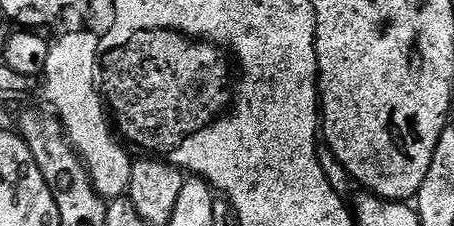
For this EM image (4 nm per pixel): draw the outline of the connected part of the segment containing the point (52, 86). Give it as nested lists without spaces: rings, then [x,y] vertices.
[[[72,31],[64,34],[56,41],[54,39],[48,48],[47,63],[42,74],[43,80],[46,79],[45,85],[44,82],[42,85],[42,95],[44,93],[47,101],[54,107],[53,112],[63,123],[70,142],[75,146],[80,157],[83,158],[95,189],[100,193],[101,197],[111,199],[127,194],[130,175],[132,174],[133,158],[126,153],[127,148],[123,146],[114,134],[106,105],[98,86],[98,52],[99,36],[88,31]]]

